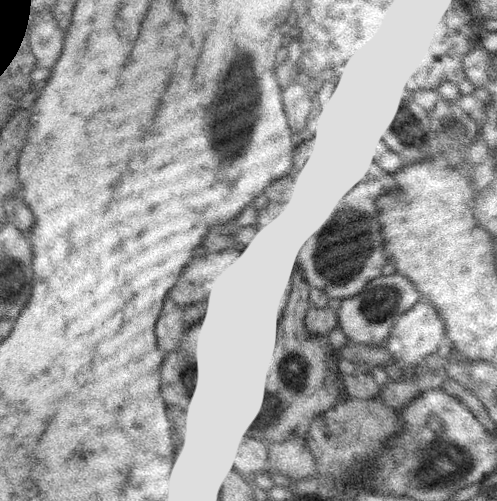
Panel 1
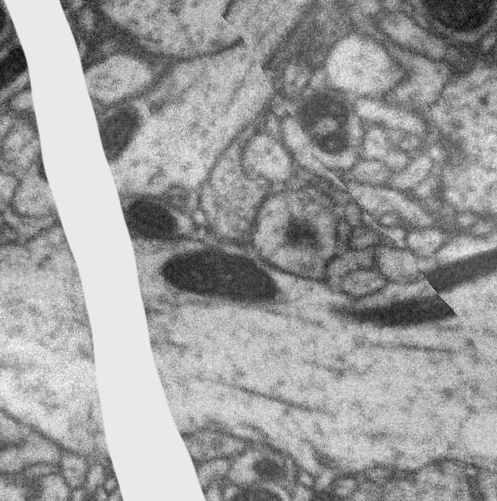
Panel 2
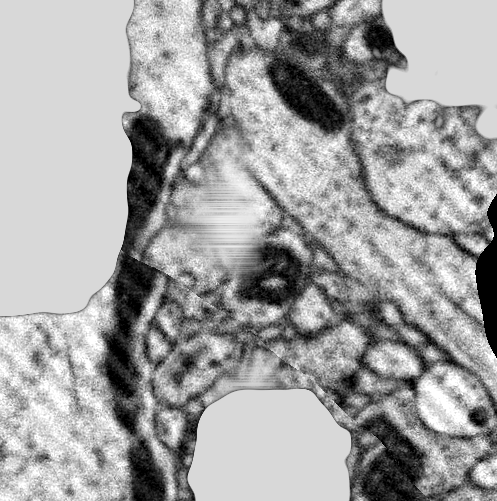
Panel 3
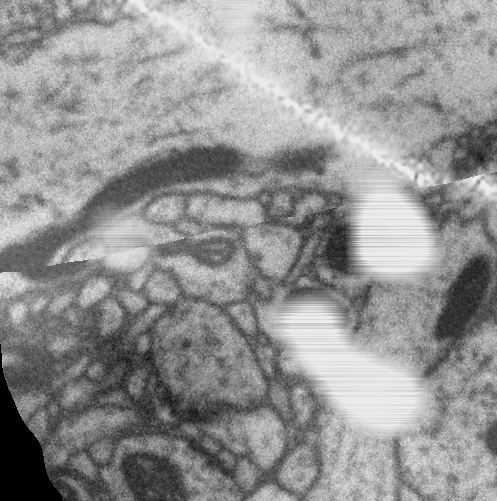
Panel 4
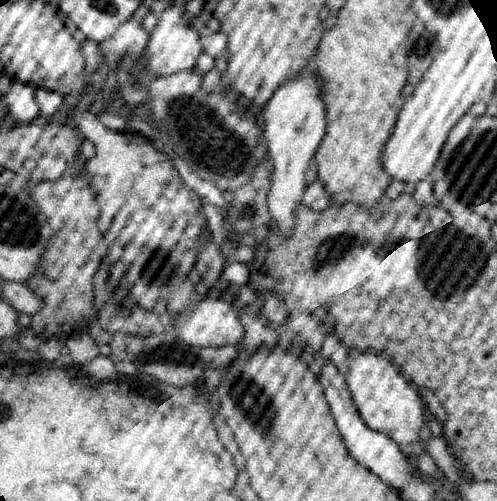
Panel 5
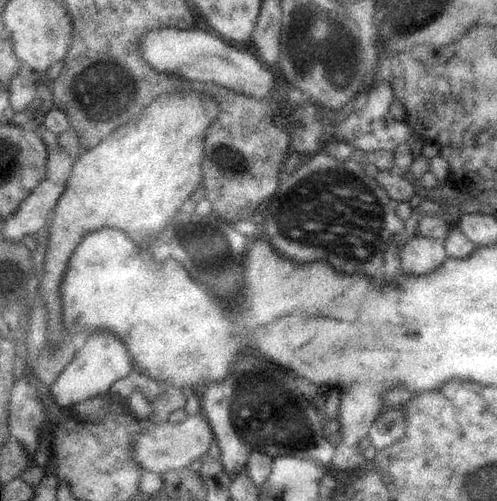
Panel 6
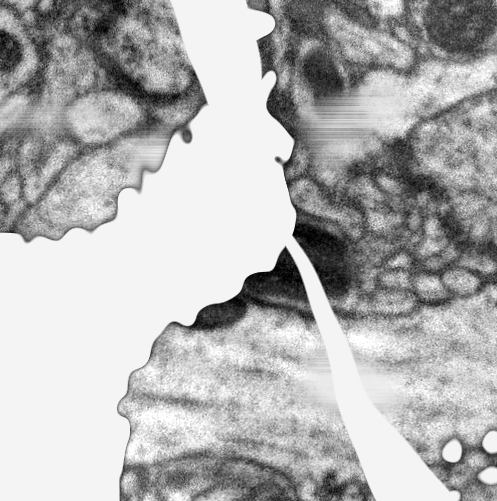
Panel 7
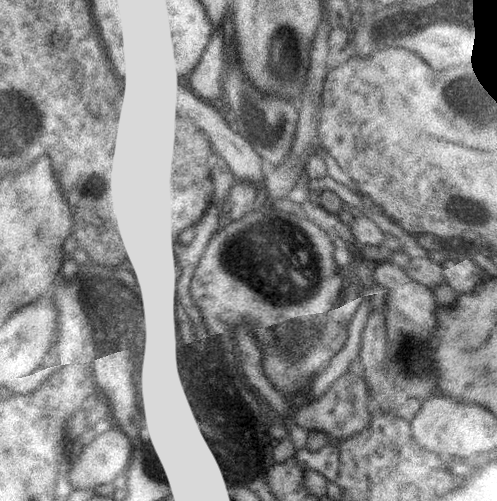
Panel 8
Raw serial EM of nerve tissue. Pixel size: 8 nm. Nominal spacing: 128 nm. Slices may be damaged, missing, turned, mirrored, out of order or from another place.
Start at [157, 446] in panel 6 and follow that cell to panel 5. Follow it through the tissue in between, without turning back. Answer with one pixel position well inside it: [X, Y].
[173, 45]

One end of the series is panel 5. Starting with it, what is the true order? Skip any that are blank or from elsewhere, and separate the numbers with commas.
5, 8, 6, 7, 2, 3, 4, 1

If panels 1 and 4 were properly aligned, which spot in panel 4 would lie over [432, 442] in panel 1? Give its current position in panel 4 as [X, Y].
[234, 403]

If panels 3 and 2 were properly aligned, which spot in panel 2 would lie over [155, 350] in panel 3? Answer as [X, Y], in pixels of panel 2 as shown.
[358, 280]

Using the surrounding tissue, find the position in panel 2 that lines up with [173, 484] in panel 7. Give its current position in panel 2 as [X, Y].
[215, 439]

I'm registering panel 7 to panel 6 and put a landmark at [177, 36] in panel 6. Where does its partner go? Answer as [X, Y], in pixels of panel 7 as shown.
[130, 97]

